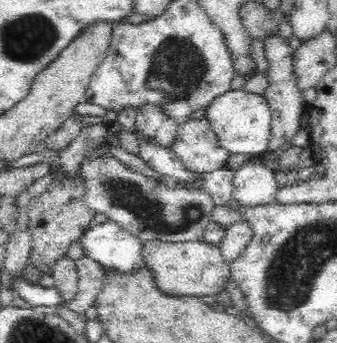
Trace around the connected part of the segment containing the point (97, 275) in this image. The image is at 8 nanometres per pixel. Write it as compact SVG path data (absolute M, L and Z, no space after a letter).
M87 255L77 259L76 265L79 273L79 280L77 280L79 292L75 294L75 298L71 302L62 302L59 310L62 313L69 310L79 316L85 316L85 310L94 306L97 295L101 292L104 283L104 270L99 262L90 259Z

